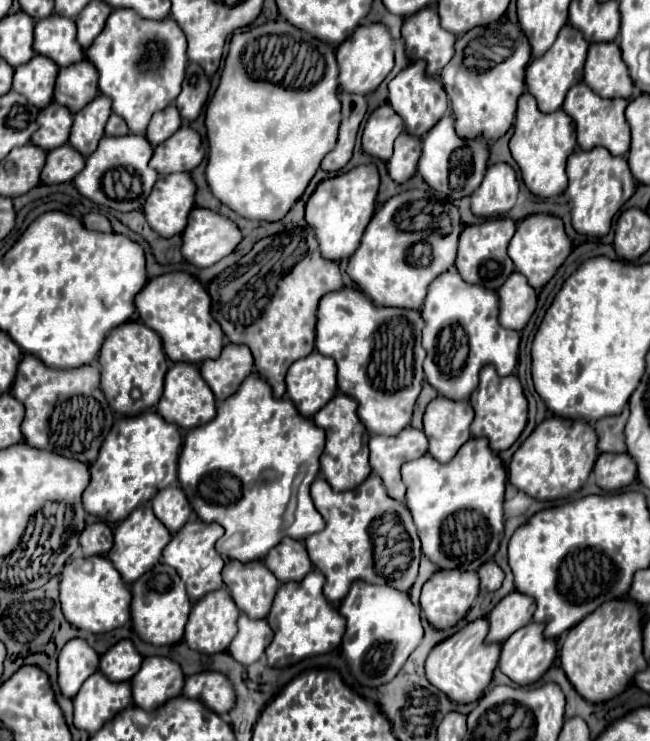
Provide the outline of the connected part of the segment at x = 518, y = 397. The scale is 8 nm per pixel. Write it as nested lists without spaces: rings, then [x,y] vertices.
[[[492,365],[482,367],[480,383],[470,397],[470,403],[476,413],[474,421],[470,425],[470,431],[474,437],[486,437],[490,441],[490,449],[494,453],[508,449],[520,437],[520,433],[528,421],[528,401],[524,397],[518,377],[516,375],[500,377]]]

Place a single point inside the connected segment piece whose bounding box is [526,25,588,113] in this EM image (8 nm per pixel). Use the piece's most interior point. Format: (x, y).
(548, 78)

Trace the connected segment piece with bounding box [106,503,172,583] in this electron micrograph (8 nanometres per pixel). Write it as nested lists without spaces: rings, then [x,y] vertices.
[[[146,503],[142,507],[136,507],[124,521],[118,523],[118,527],[114,529],[114,547],[106,557],[112,561],[112,565],[116,565],[118,573],[126,583],[134,583],[142,573],[150,571],[160,561],[162,549],[168,545],[170,539],[172,535],[168,533],[168,529],[164,529],[164,525],[156,521],[152,505]]]

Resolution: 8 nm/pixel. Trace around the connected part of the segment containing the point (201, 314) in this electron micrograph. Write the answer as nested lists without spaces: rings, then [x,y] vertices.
[[[174,271],[174,273],[164,273],[164,275],[150,279],[144,285],[144,289],[134,297],[134,305],[140,315],[140,321],[144,325],[148,325],[150,329],[154,329],[162,337],[164,351],[172,361],[202,363],[204,359],[216,359],[220,355],[222,345],[224,345],[224,333],[222,333],[220,325],[216,325],[216,321],[210,313],[210,297],[208,297],[206,289],[192,275],[188,275],[184,271]]]

